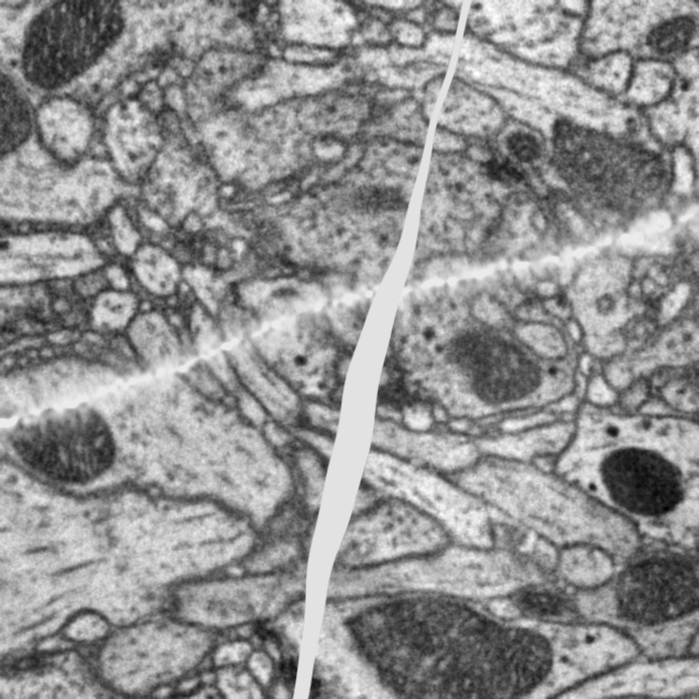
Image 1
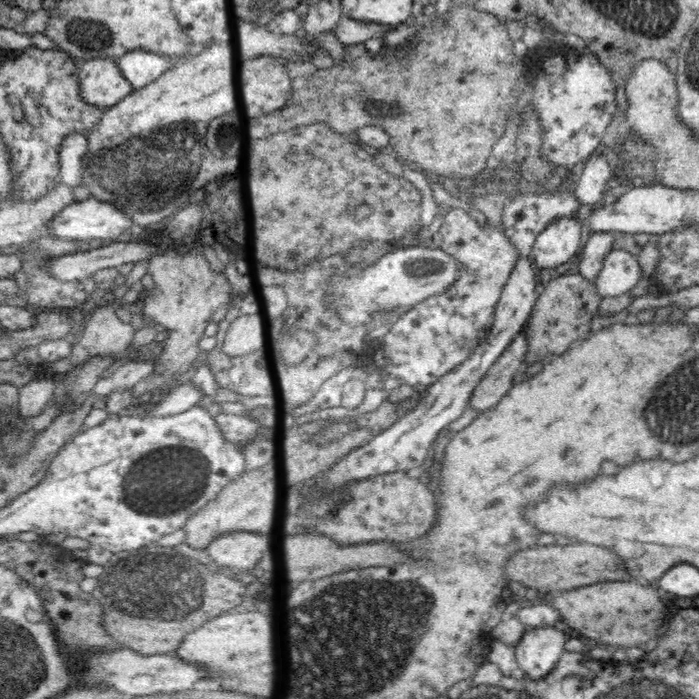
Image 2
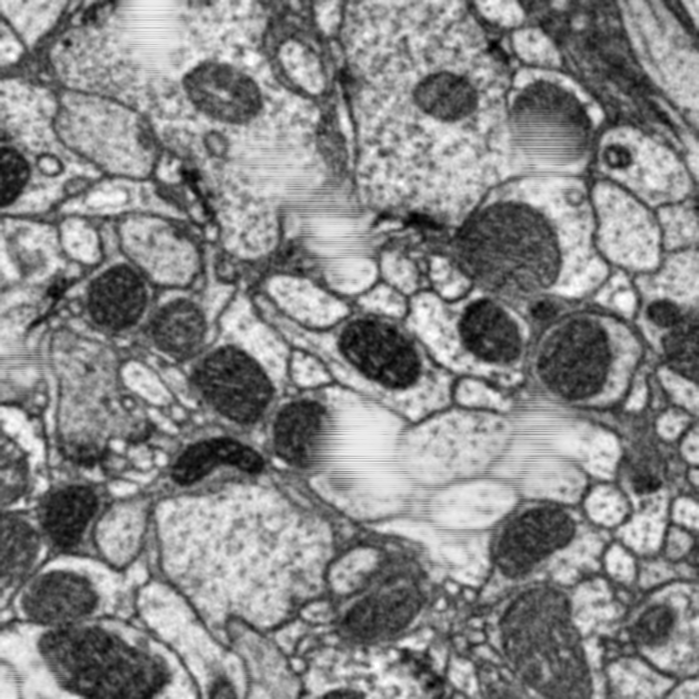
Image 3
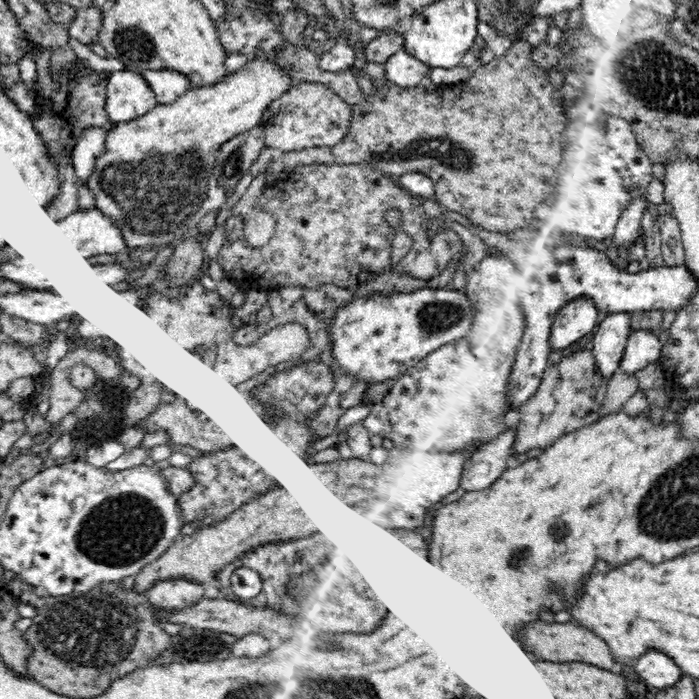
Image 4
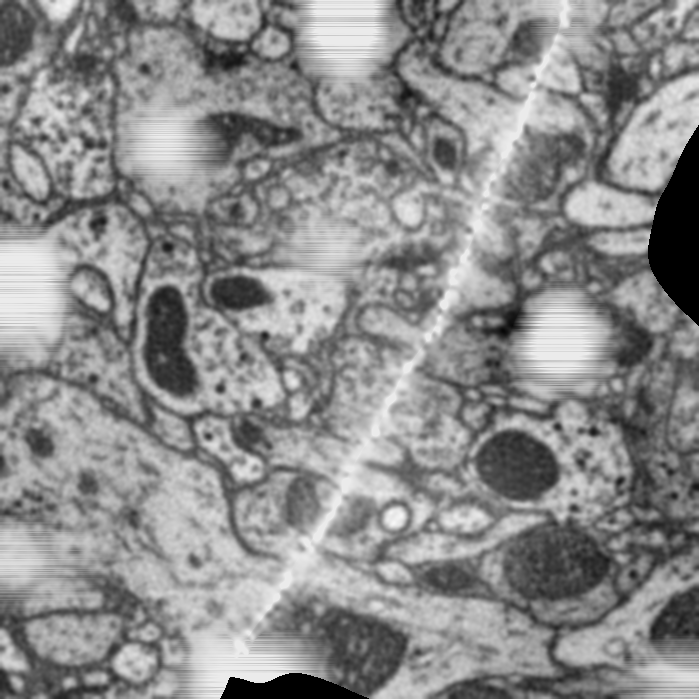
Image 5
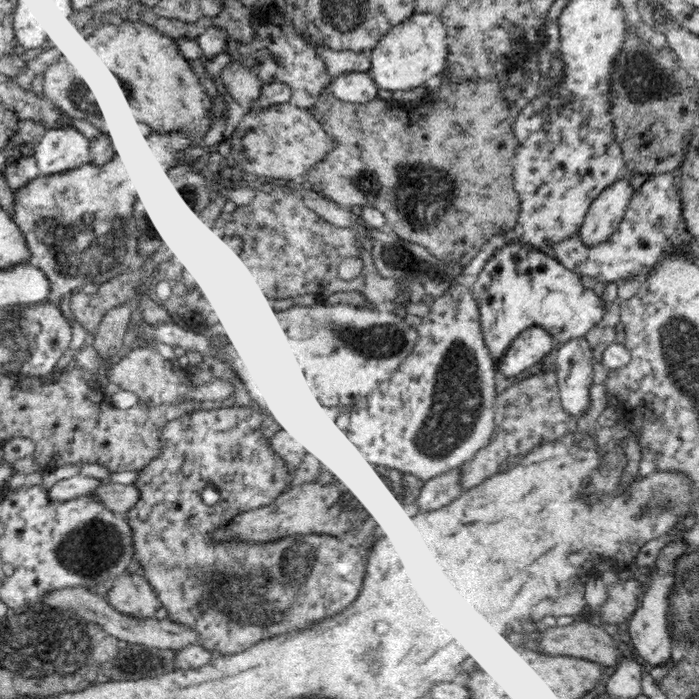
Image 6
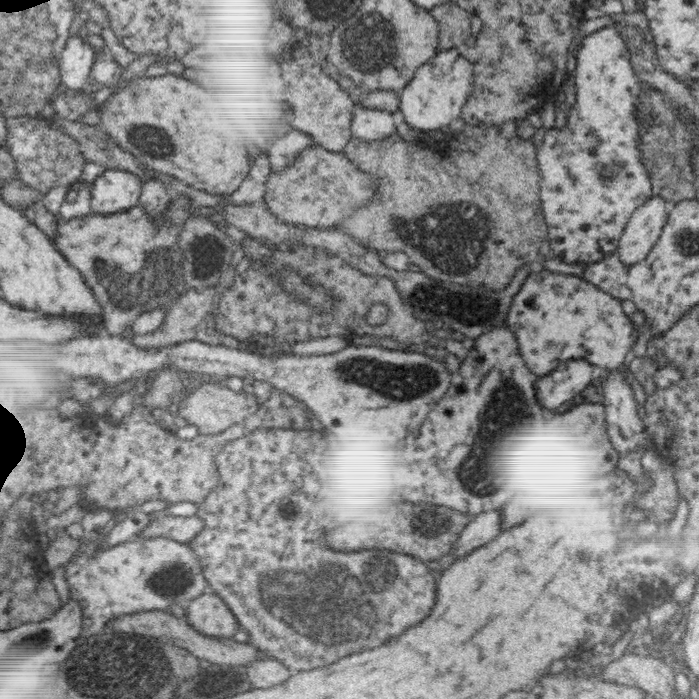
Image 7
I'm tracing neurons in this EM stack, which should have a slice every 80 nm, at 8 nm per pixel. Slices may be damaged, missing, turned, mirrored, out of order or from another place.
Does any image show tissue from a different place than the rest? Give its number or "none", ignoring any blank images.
3

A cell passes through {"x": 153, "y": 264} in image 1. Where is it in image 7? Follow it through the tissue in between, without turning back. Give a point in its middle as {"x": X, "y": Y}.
{"x": 567, "y": 379}

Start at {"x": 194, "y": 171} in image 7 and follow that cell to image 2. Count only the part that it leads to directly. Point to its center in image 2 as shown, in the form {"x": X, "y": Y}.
{"x": 115, "y": 10}

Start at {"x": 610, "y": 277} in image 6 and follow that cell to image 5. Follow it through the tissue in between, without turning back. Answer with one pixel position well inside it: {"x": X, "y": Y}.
{"x": 0, "y": 188}

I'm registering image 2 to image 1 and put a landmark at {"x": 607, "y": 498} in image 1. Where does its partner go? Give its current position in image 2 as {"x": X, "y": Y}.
{"x": 204, "y": 495}

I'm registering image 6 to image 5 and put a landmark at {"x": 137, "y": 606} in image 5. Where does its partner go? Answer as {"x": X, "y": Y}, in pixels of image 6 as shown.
{"x": 466, "y": 673}

